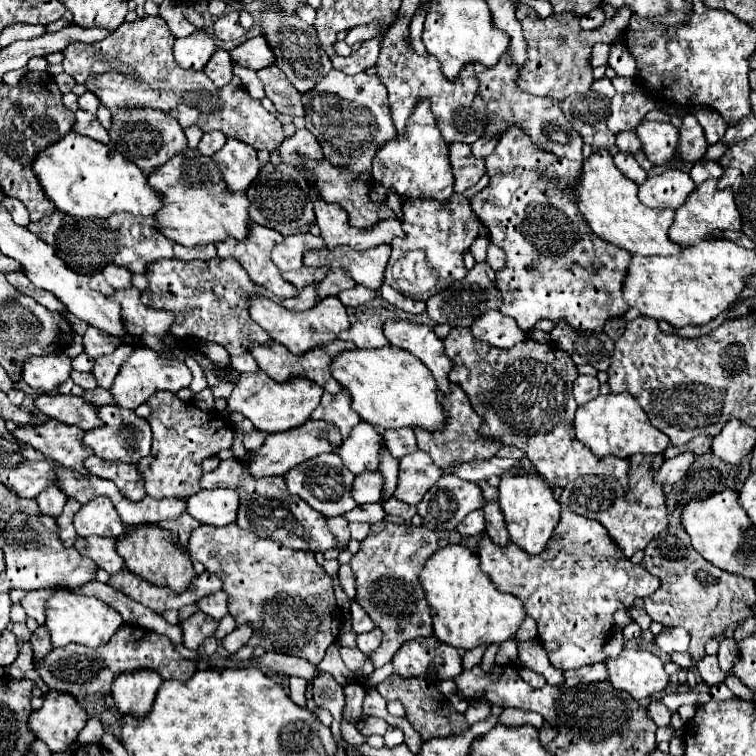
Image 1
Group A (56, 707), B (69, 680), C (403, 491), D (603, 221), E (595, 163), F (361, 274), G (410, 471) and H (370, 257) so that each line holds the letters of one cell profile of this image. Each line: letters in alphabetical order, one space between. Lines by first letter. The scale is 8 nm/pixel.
A
B
C G
D E
F H

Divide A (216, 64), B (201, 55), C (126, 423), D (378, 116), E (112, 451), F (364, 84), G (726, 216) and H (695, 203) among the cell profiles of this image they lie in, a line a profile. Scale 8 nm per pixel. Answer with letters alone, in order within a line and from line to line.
A
B
C E
D F
G H

